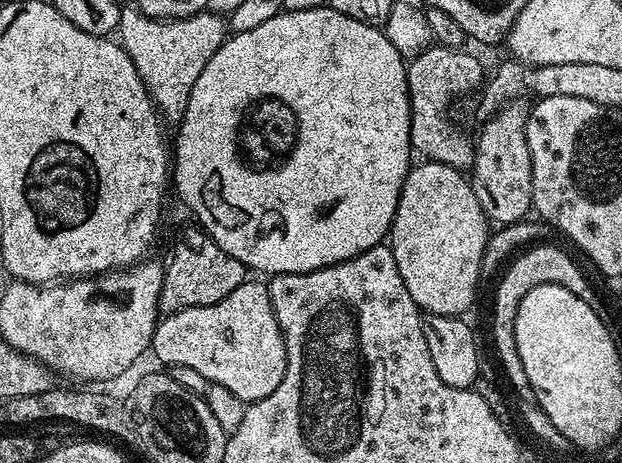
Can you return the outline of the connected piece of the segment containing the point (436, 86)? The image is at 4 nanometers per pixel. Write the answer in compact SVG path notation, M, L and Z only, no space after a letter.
M431 46L413 57L406 66L410 91L410 146L419 157L459 170L474 167L472 136L461 132L450 117L450 100L458 100L483 83L482 64L469 50Z

